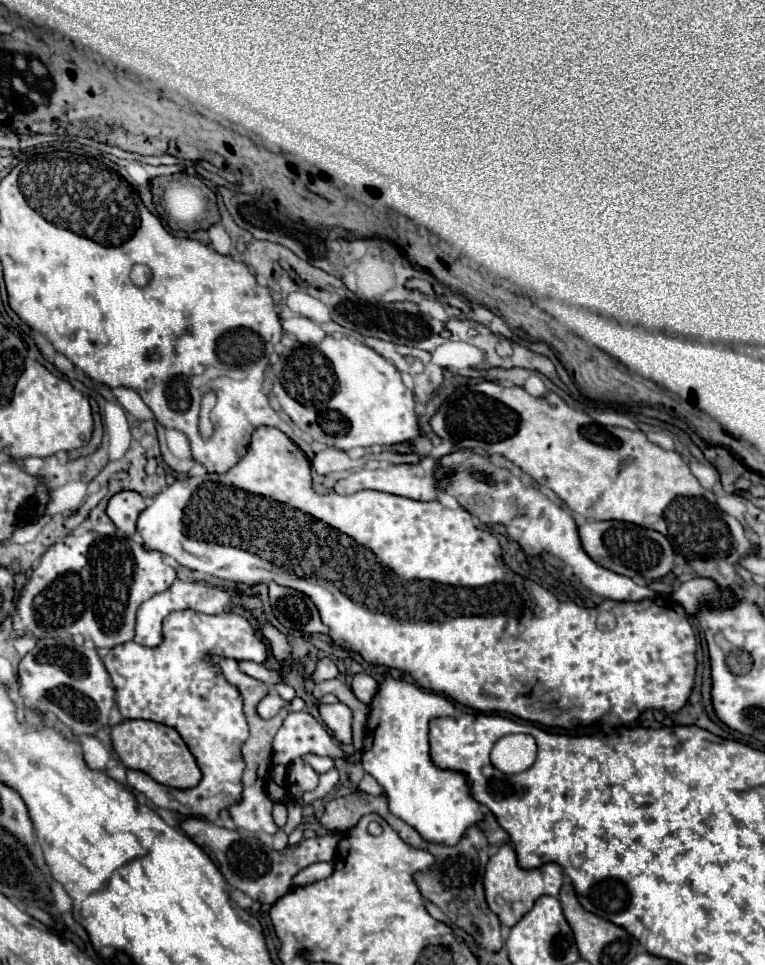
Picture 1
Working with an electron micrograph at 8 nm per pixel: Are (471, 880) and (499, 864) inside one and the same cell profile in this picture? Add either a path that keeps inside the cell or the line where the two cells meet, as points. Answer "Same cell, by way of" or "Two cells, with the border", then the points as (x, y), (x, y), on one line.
Two cells, with the border (489, 857), (489, 862), (485, 867), (485, 874), (483, 875), (485, 899), (490, 910), (500, 919), (500, 924), (503, 928)

